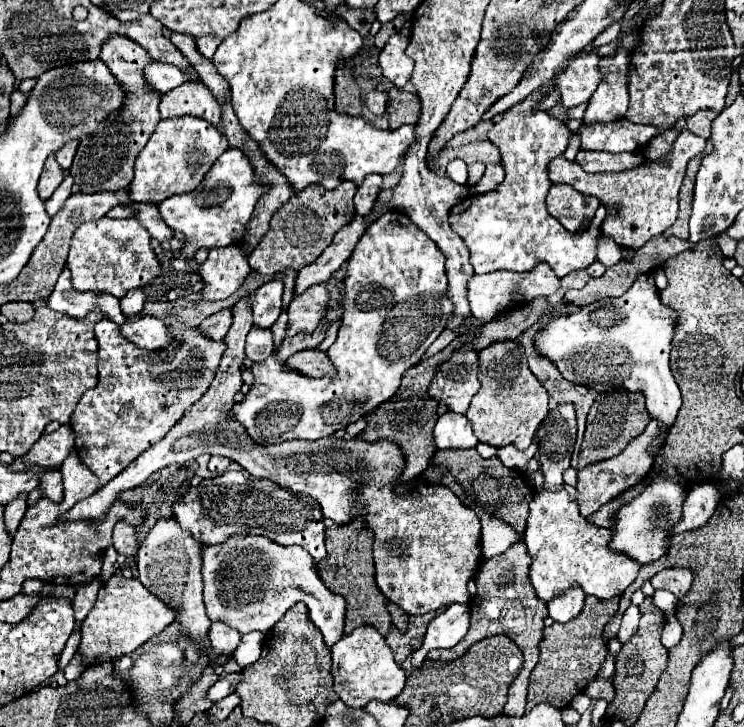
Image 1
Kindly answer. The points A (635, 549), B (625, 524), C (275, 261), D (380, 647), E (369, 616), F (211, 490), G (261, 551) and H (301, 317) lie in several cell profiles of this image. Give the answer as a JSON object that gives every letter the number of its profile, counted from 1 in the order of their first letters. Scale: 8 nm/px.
{"A":1,"B":1,"C":2,"D":3,"E":4,"F":5,"G":6,"H":7}

